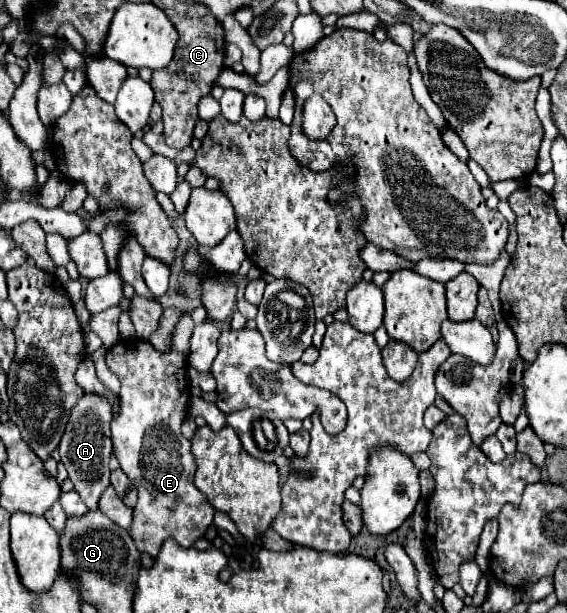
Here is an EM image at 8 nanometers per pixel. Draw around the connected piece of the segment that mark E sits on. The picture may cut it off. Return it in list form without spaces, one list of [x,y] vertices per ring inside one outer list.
[[[183,317],[175,327],[173,347],[169,353],[159,353],[151,343],[141,339],[127,339],[117,343],[107,353],[107,367],[119,377],[119,415],[111,421],[113,451],[121,469],[139,491],[133,509],[131,537],[139,551],[155,557],[167,537],[175,537],[179,545],[191,547],[205,535],[213,523],[215,509],[207,497],[193,485],[195,461],[191,455],[191,441],[181,435],[181,421],[187,417],[189,381],[187,355],[189,335],[193,333],[191,317]]]

